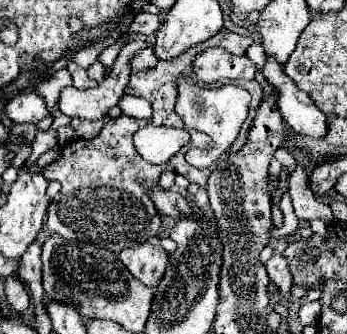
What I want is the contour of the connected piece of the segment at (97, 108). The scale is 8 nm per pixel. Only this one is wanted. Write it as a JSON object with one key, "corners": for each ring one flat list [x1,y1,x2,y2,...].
{"corners":[[140,39,128,41,114,61,112,73,96,89,76,89,74,85,64,87,60,93,60,111,68,117,78,117,84,121,102,119,110,107,118,105,128,85,130,65,126,55,134,55,142,47,146,47,146,43]]}

